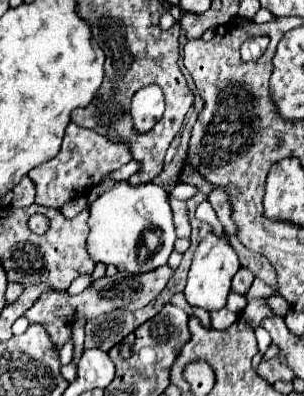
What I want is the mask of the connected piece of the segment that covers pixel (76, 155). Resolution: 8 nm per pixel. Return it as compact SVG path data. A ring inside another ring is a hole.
M74 122L68 124L64 142L60 152L50 160L44 162L28 172L28 178L36 184L36 202L48 208L62 208L68 200L82 196L92 190L92 186L100 184L108 174L118 170L120 166L128 164L132 160L130 156L130 144L108 140L106 136L96 134L94 130L86 130L76 126Z

